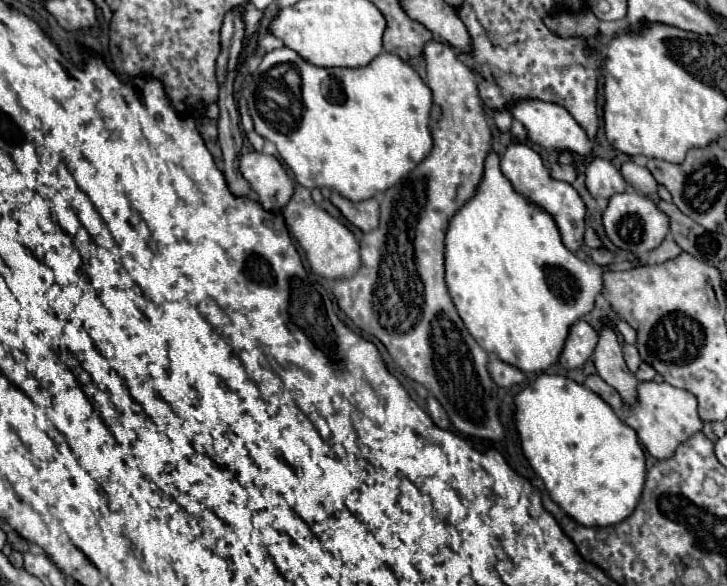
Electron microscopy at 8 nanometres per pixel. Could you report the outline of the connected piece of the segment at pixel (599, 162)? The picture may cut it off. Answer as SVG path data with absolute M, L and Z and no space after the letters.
M594 158L586 168L586 188L594 198L610 198L616 192L624 192L626 182L610 160Z

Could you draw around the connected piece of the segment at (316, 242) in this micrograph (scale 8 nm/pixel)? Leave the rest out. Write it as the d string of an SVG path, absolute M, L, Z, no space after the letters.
M298 186L292 200L288 202L288 206L284 208L284 218L286 224L290 228L290 234L298 240L298 244L306 250L306 258L310 262L310 268L314 274L322 276L322 278L352 278L356 274L356 270L360 268L360 246L354 238L354 234L340 224L336 218L332 218L326 210L318 208L308 190Z

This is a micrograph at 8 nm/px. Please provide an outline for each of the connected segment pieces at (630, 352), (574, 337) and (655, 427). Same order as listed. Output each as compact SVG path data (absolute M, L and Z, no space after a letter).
M624 344L622 346L622 350L624 350L624 360L626 360L626 366L628 366L628 370L632 372L632 374L636 374L636 370L638 370L638 366L640 366L640 356L638 356L638 350L636 350L636 346L630 346L630 344Z
M584 320L574 322L568 332L568 338L564 342L558 364L566 370L584 366L584 362L592 356L596 342L598 342L598 334L588 322L584 322Z
M640 382L638 384L638 396L634 404L624 402L624 408L628 410L626 424L632 426L638 432L640 442L644 448L658 460L670 458L678 444L686 442L692 434L702 430L702 420L696 410L696 396L688 390L674 388L668 382Z

